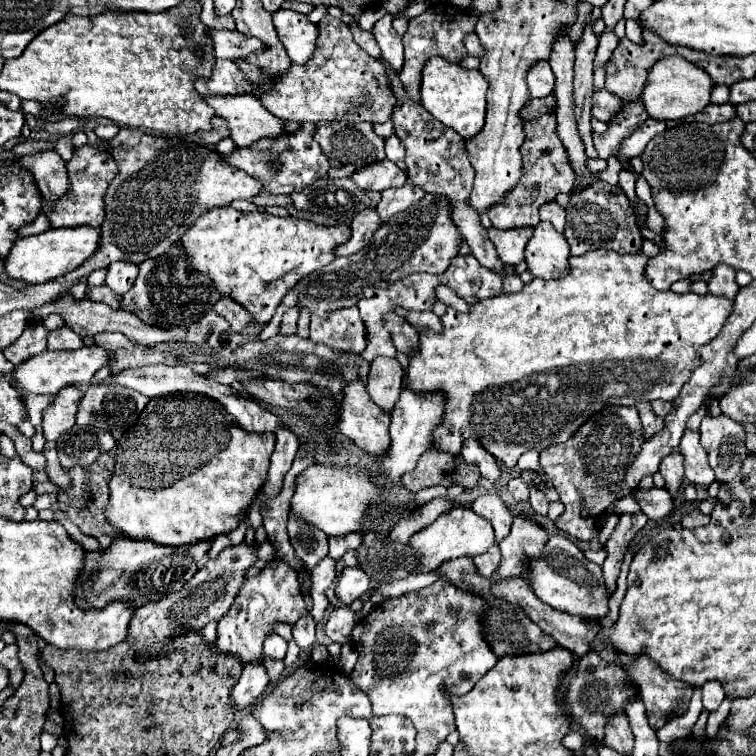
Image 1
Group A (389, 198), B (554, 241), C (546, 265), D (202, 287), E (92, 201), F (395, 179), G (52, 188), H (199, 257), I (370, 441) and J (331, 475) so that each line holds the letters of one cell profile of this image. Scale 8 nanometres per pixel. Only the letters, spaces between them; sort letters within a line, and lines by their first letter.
A
B C
D
E
F
G
H
I
J

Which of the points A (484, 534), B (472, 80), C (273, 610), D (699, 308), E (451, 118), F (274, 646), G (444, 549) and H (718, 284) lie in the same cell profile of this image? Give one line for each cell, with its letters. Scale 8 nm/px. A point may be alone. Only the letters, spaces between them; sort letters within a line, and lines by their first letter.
A G
B E
C
D
F
H

